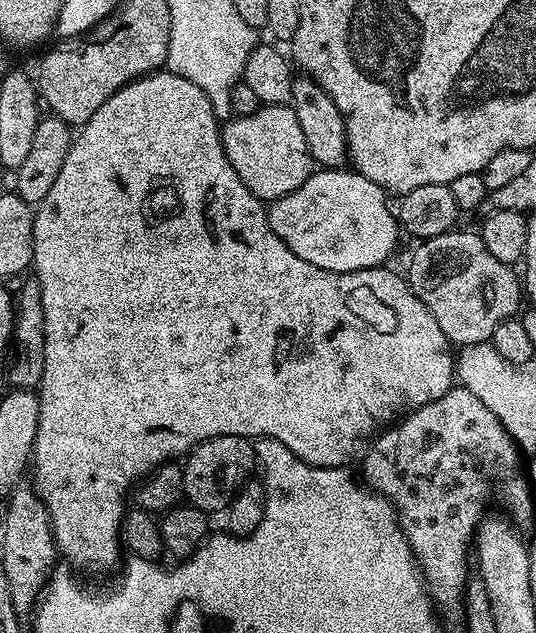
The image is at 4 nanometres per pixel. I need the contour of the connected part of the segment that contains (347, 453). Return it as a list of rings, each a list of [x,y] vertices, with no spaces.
[[[156,71],[147,74],[146,77],[139,77],[135,81],[129,82],[128,85],[121,87],[113,95],[109,95],[109,99],[105,99],[105,103],[101,103],[101,107],[97,107],[97,111],[93,111],[93,115],[74,134],[69,147],[69,155],[65,155],[65,163],[61,167],[60,173],[57,174],[57,180],[49,190],[49,195],[45,195],[45,199],[40,201],[35,209],[33,273],[41,287],[41,307],[45,307],[45,343],[43,344],[43,374],[37,386],[39,426],[37,427],[37,439],[35,440],[33,454],[33,473],[35,469],[33,488],[43,501],[44,507],[47,508],[47,514],[51,520],[51,530],[55,536],[56,550],[62,556],[64,553],[77,568],[92,569],[93,572],[99,573],[102,569],[111,569],[115,564],[117,564],[116,566],[120,564],[120,529],[125,514],[123,500],[126,497],[128,500],[133,487],[138,485],[148,473],[153,472],[160,465],[170,462],[172,459],[182,458],[203,441],[221,435],[237,435],[248,439],[272,437],[281,443],[285,443],[285,447],[289,447],[289,451],[293,451],[305,463],[316,465],[322,469],[338,469],[350,466],[350,461],[356,460],[355,462],[358,462],[366,454],[375,438],[392,423],[400,420],[411,410],[419,409],[433,399],[441,399],[441,395],[445,395],[453,387],[457,374],[455,372],[456,358],[453,356],[452,342],[448,341],[441,331],[441,327],[437,327],[437,319],[433,319],[429,307],[425,307],[425,303],[421,303],[421,299],[417,299],[417,295],[411,290],[411,286],[400,274],[398,277],[393,270],[387,269],[388,267],[358,269],[348,273],[325,271],[321,267],[313,267],[313,263],[293,255],[293,251],[289,251],[289,247],[285,247],[285,243],[281,243],[281,239],[269,227],[267,211],[268,206],[260,201],[258,197],[255,197],[253,191],[249,191],[249,187],[245,187],[245,183],[241,183],[237,171],[233,171],[233,163],[229,163],[229,159],[223,150],[221,121],[215,117],[209,99],[200,87],[197,87],[196,83],[191,83],[177,74],[168,71]]]

